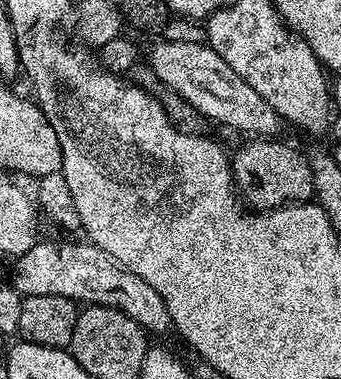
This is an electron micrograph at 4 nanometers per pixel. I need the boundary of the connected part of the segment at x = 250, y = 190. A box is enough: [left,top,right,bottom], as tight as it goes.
[231,140,314,212]

